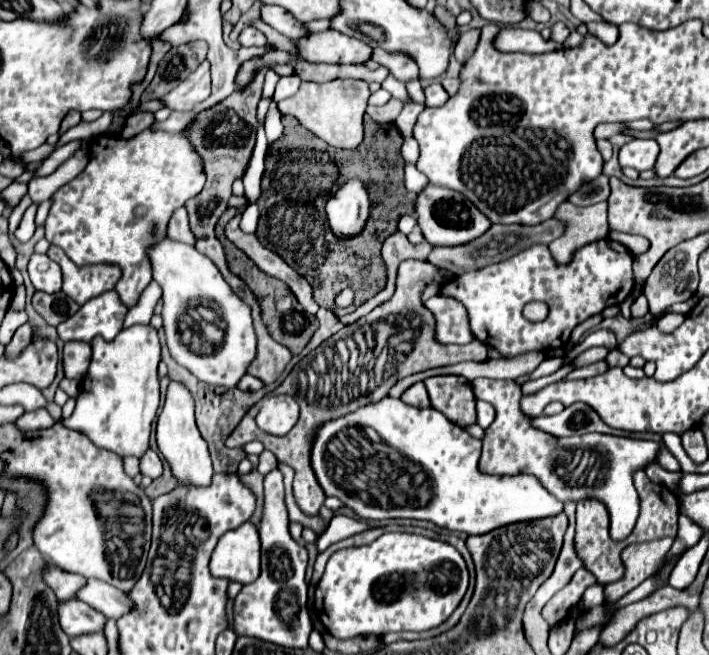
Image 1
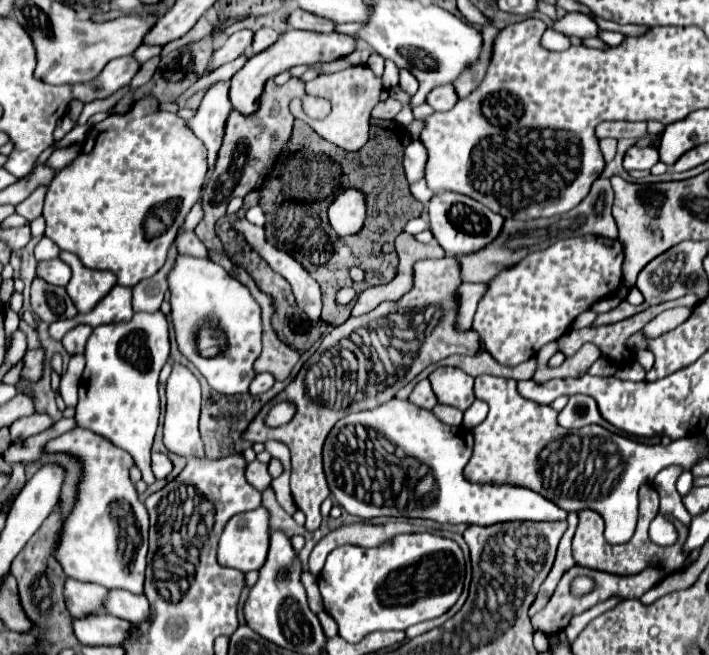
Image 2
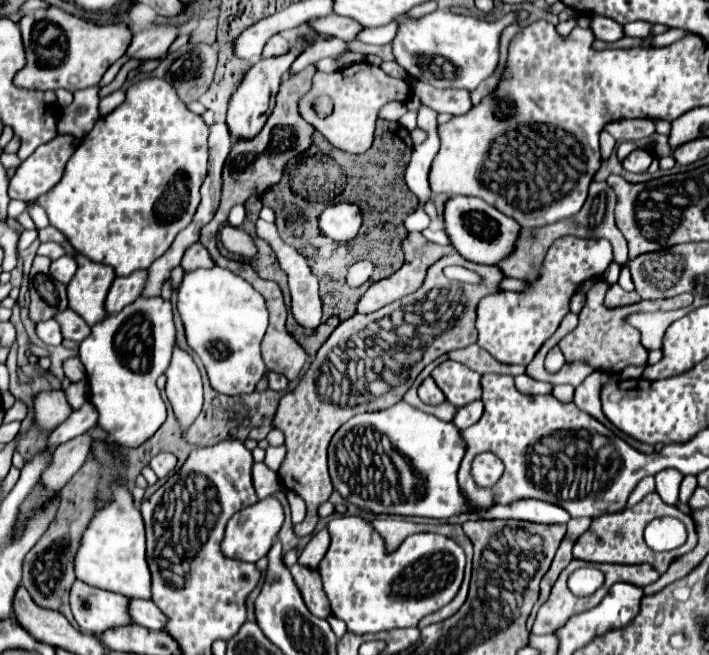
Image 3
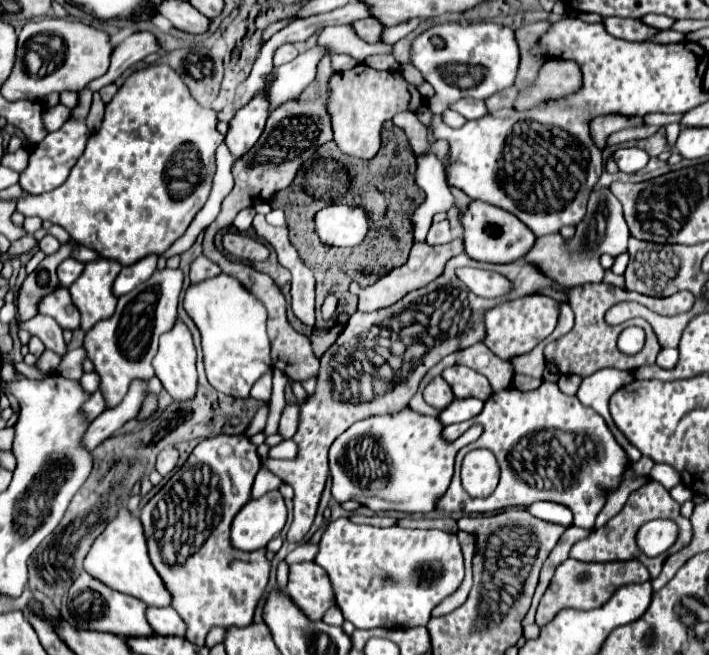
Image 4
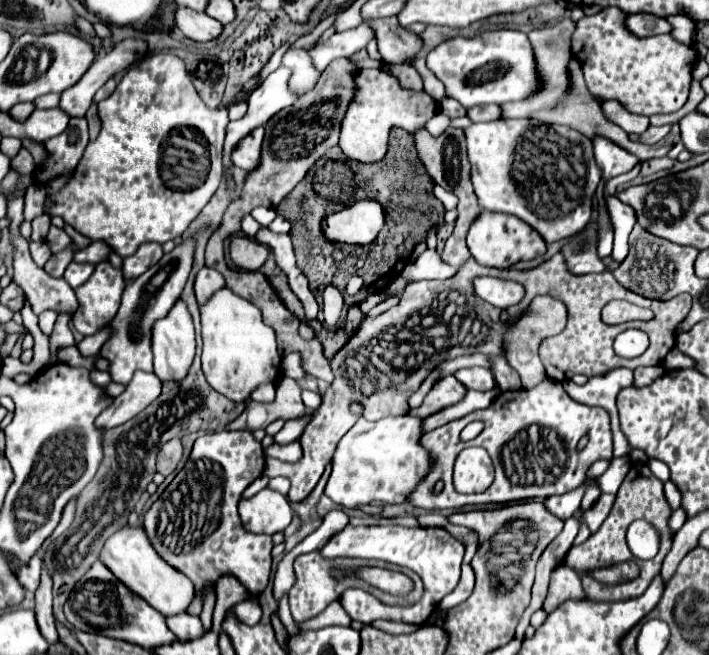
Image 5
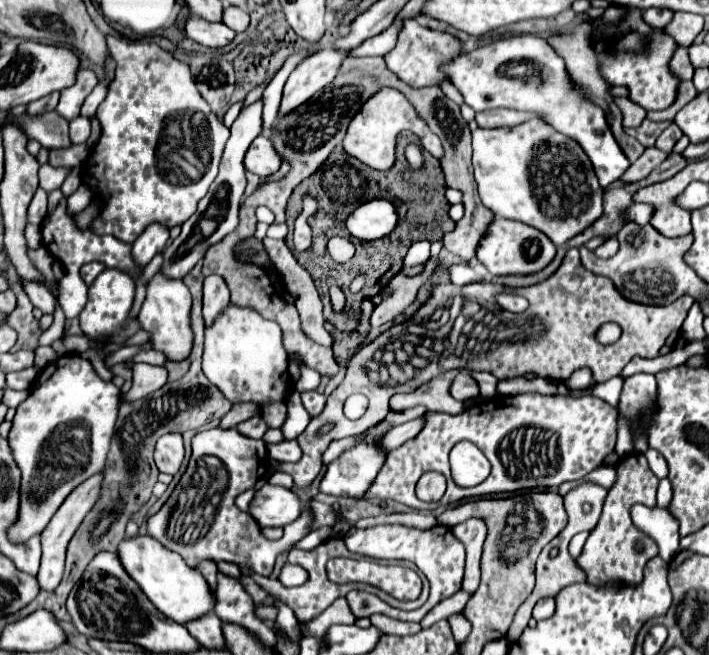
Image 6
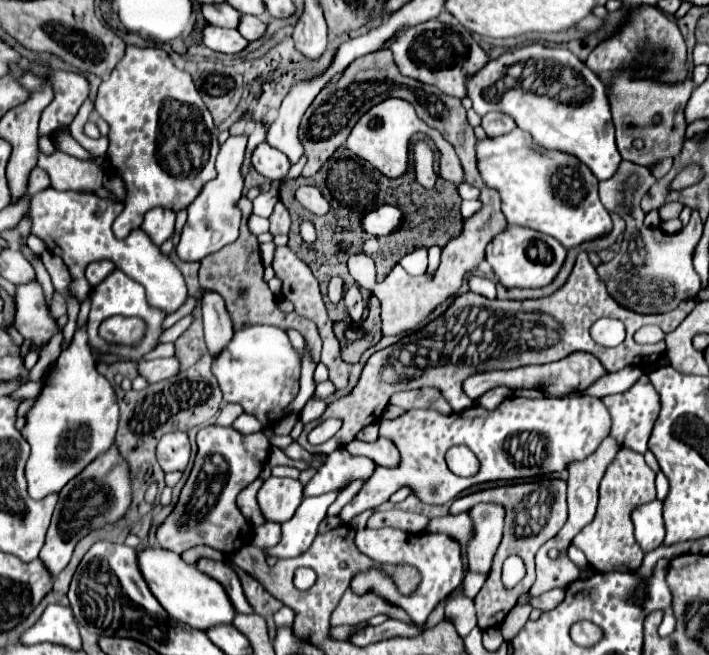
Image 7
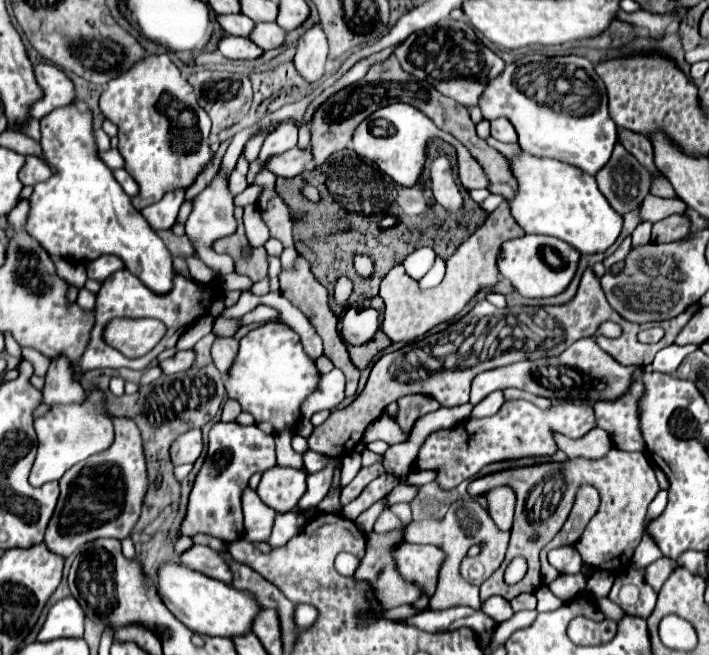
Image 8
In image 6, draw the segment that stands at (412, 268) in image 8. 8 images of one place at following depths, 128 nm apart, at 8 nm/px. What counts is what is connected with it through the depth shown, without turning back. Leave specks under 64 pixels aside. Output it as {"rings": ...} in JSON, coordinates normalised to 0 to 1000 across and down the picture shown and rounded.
{"rings":[[[595,366],[595,369],[587,369],[587,373],[575,382],[575,388],[573,388],[573,394],[570,394],[570,406],[573,406],[573,409],[595,406],[595,403],[601,403],[604,394],[606,394],[606,369]]]}

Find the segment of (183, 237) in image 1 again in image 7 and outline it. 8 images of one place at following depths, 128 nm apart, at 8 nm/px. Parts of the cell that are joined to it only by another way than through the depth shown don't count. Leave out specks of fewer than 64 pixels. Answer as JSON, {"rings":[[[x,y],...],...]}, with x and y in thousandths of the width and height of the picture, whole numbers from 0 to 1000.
{"rings":[[[293,446],[285,455],[285,482],[288,482],[288,513],[291,528],[305,547],[313,531],[322,528],[322,519],[327,519],[327,492],[316,467],[316,455],[305,446]]]}

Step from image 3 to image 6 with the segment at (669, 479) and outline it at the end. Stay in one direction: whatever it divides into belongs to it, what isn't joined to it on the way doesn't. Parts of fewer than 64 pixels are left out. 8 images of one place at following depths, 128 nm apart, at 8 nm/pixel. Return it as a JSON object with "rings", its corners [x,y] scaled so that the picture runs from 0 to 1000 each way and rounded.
{"rings":[[[914,687],[911,690],[911,699],[914,699],[914,708],[917,708],[917,718],[928,727],[928,730],[937,730],[942,727],[942,711],[939,711],[939,702],[925,690],[925,687]]]}

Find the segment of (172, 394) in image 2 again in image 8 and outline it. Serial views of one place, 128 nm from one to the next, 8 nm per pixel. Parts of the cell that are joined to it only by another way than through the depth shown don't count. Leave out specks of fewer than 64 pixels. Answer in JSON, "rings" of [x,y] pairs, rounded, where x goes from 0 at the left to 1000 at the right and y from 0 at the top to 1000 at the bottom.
{"rings":[[[104,153],[102,159],[90,165],[79,165],[71,171],[71,177],[62,177],[56,183],[56,223],[62,244],[79,260],[76,269],[59,281],[48,284],[48,296],[42,299],[42,330],[37,351],[45,363],[51,363],[73,391],[93,391],[102,397],[135,397],[144,388],[164,388],[175,397],[178,409],[195,421],[214,446],[234,449],[243,440],[243,391],[231,369],[220,360],[220,354],[212,348],[212,342],[197,330],[197,324],[186,315],[183,299],[175,296],[164,272],[158,269],[158,260],[141,244],[135,214],[133,214],[133,195],[130,195],[130,168],[124,162],[110,159]]]}

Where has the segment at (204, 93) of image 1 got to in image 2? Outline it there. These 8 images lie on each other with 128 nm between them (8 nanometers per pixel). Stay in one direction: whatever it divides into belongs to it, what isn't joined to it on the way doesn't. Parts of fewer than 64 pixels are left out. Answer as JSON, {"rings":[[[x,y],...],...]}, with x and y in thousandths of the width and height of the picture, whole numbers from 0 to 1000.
{"rings":[[[336,46],[336,49],[330,49],[327,55],[322,55],[322,58],[316,61],[316,67],[302,76],[302,85],[299,85],[299,95],[296,95],[293,107],[299,110],[299,107],[305,107],[307,101],[333,92],[336,85],[353,82],[355,55],[358,55],[355,46]]]}

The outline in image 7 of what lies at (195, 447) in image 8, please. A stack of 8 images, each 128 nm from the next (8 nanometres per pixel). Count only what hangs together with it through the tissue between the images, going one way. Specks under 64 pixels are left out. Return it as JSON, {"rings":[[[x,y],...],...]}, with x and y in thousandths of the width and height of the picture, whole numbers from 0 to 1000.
{"rings":[[[240,660],[231,663],[228,672],[223,675],[223,705],[231,721],[245,721],[245,718],[260,718],[268,702],[268,672],[262,660]]]}

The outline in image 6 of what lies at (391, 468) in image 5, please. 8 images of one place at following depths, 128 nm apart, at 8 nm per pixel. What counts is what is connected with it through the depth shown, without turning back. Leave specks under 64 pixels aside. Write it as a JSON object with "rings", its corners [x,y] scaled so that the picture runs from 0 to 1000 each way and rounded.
{"rings":[[[536,644],[536,647],[525,650],[525,653],[519,653],[516,656],[519,666],[508,675],[508,681],[502,681],[496,687],[488,687],[471,705],[465,705],[460,724],[457,724],[454,736],[451,736],[451,751],[468,754],[468,757],[485,757],[485,760],[505,760],[505,757],[511,757],[519,748],[519,742],[528,736],[533,718],[539,715],[539,708],[544,702],[544,693],[530,687],[530,675],[542,666],[542,660],[547,653],[550,650],[544,644]]]}

